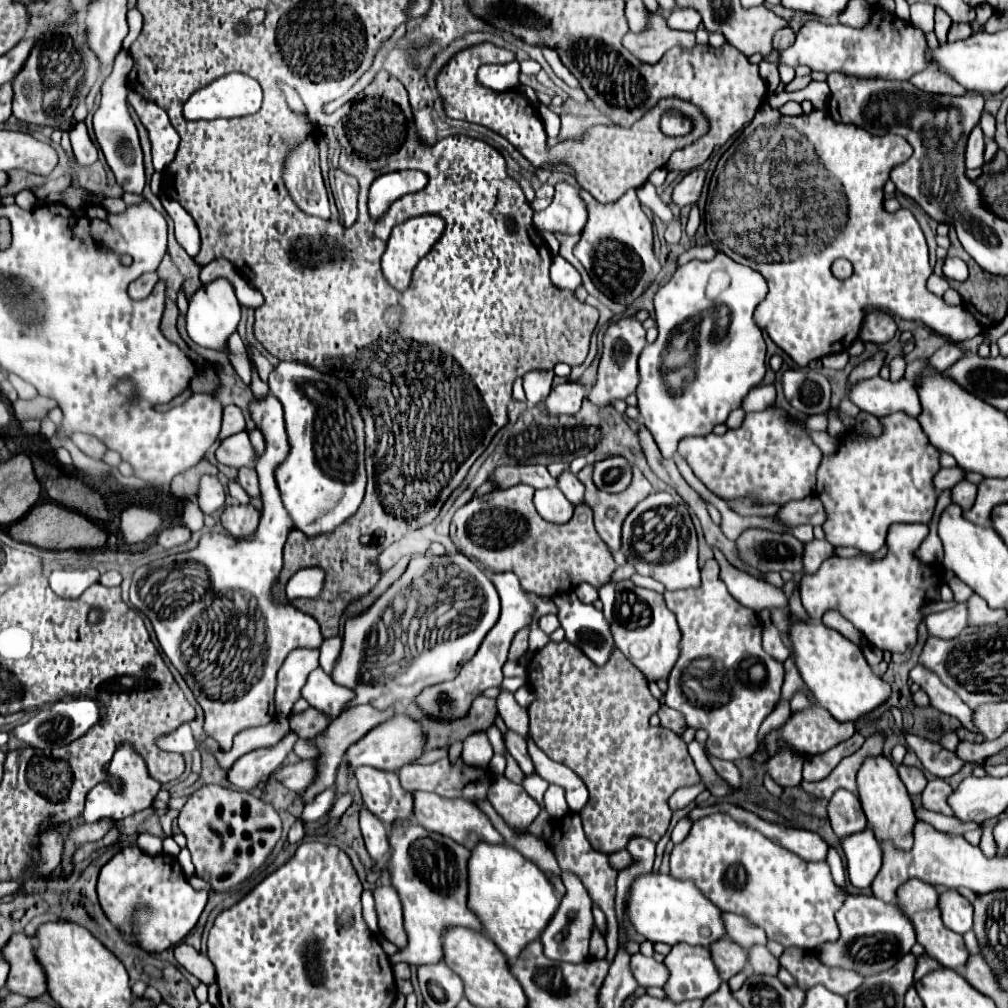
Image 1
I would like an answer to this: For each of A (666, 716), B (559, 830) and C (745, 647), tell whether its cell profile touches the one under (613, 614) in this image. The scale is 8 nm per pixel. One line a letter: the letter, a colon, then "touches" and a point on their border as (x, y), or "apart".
A: apart
B: apart
C: touches (680, 632)

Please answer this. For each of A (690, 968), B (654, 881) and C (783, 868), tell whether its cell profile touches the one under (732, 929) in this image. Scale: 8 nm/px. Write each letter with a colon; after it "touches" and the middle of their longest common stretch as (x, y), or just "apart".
A: apart
B: touches (722, 924)
C: touches (749, 921)

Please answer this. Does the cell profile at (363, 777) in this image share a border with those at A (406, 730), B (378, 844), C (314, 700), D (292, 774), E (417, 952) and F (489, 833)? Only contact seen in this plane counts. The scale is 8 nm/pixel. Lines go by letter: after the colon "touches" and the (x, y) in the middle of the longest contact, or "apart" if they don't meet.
A: touches (376, 768)
B: touches (375, 815)
C: apart
D: apart
E: touches (400, 819)
F: touches (413, 805)

